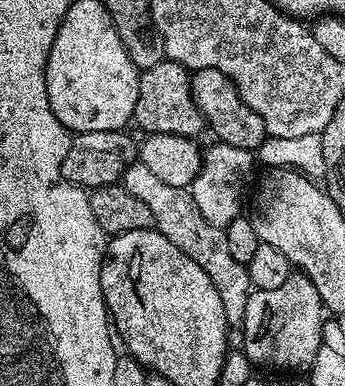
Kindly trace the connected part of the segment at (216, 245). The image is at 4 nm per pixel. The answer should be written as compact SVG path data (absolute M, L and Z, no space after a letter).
M135 161L126 170L124 185L134 197L140 197L140 201L144 201L148 209L152 209L156 230L164 237L168 237L172 245L188 253L188 257L192 257L192 261L196 261L196 265L200 265L200 269L204 269L204 273L212 277L212 285L216 285L216 291L220 293L220 301L224 301L224 313L227 317L242 313L246 299L252 292L247 264L232 258L232 253L228 250L225 230L206 220L194 204L189 190L160 181L160 177L156 177L156 173L152 173L152 169L145 167L141 161Z

